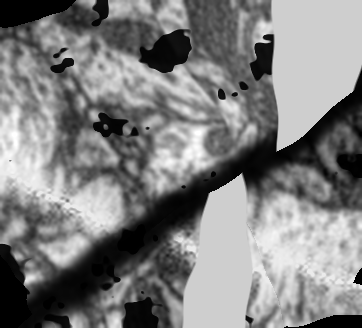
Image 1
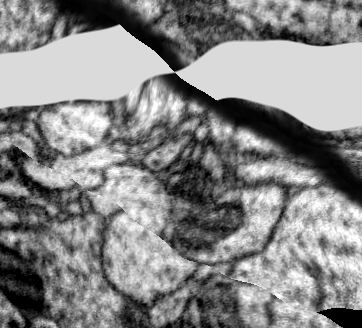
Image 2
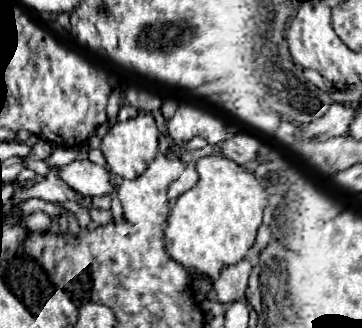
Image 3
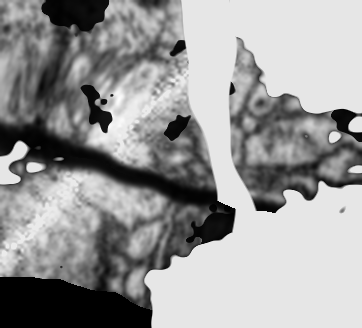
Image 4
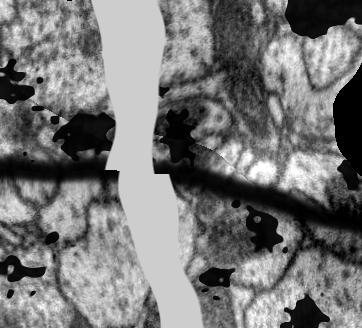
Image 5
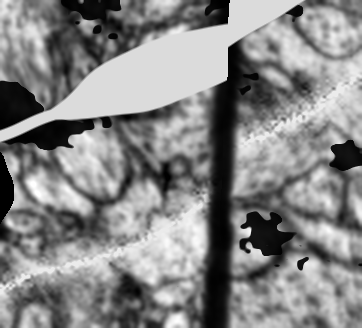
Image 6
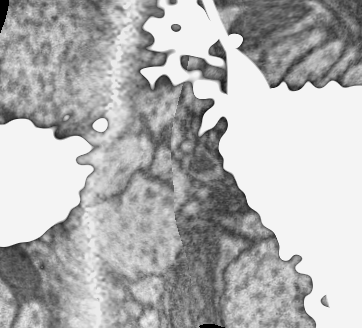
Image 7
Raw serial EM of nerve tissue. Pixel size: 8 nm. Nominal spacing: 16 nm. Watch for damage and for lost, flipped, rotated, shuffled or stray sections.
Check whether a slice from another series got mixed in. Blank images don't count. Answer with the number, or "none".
none

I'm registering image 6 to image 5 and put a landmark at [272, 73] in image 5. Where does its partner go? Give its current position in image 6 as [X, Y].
[257, 45]

